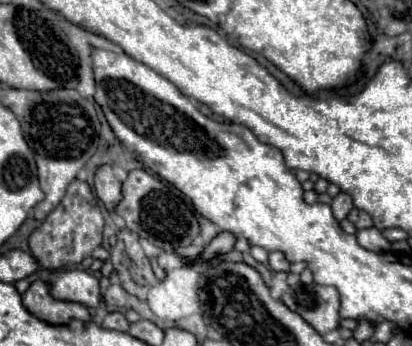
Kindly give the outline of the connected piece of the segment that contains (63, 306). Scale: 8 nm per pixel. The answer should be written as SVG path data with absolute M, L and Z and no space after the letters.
M42 278L34 280L26 294L22 296L22 304L26 310L50 324L66 324L70 318L78 320L90 320L88 308L78 302L66 302L58 300L50 294L50 284Z

